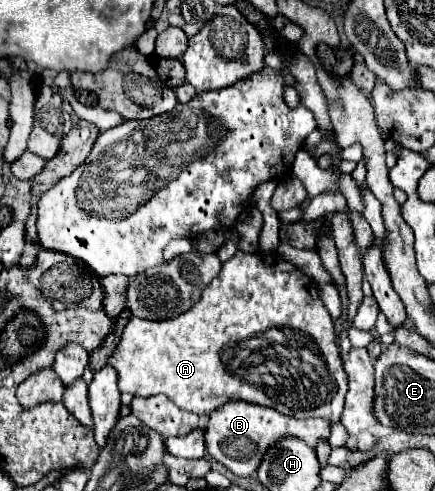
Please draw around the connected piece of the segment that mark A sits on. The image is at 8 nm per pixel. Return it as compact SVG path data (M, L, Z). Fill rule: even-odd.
M238 250L234 254L234 258L224 262L220 276L214 278L214 282L210 282L210 286L206 286L206 292L202 294L200 302L178 318L158 320L158 322L130 318L130 322L126 324L126 328L122 332L122 340L120 340L118 348L114 350L114 354L110 356L108 364L118 370L118 376L120 376L118 386L122 392L130 392L134 396L166 394L168 398L172 398L172 402L176 402L178 408L184 408L194 414L212 414L214 410L218 410L220 406L224 406L230 400L244 400L244 402L252 402L258 406L274 408L282 414L296 416L296 418L316 418L318 416L318 418L326 418L330 422L340 422L340 416L344 410L344 396L348 392L348 374L344 370L340 348L336 344L336 326L318 296L318 284L310 276L302 274L302 270L298 270L294 264L280 258L278 254L264 254L264 252L244 254L242 250Z

